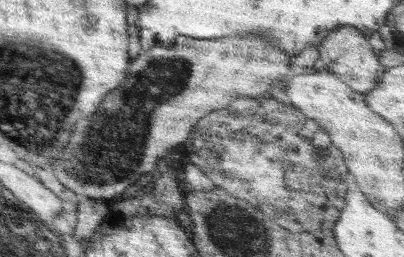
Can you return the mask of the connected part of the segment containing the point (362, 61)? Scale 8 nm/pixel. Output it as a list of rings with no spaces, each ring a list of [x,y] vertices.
[[[345,25],[331,31],[318,49],[320,60],[327,65],[325,70],[336,74],[344,84],[361,94],[374,90],[381,74],[377,52],[372,49],[368,39],[357,28]]]

